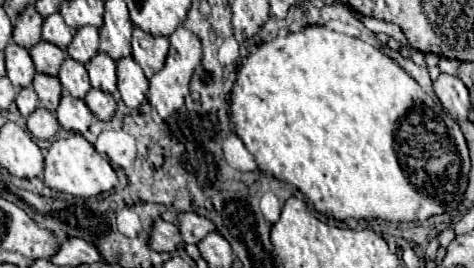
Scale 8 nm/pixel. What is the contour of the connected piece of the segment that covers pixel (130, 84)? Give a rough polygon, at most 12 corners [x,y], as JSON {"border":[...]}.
{"border":[[134,58],[116,62],[118,90],[128,108],[138,108],[148,78]]}

